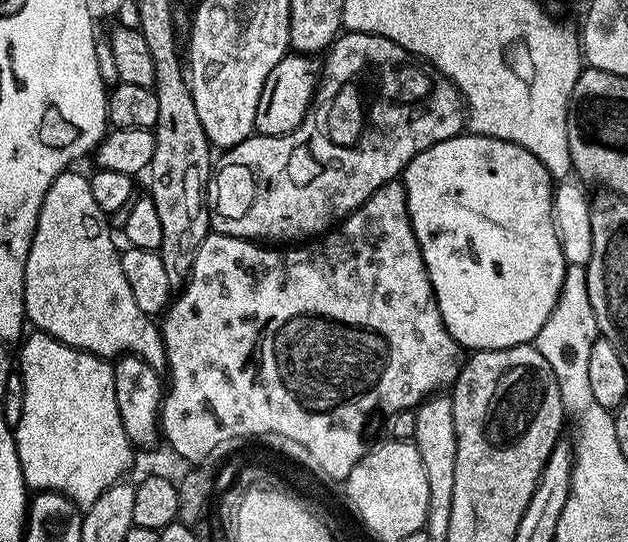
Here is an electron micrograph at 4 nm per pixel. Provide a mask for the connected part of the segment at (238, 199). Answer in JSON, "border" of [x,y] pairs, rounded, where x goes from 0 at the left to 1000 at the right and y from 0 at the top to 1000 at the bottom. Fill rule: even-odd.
{"border":[[[543,59],[541,66],[522,85],[513,105],[510,155],[503,161],[503,177],[497,181],[497,197],[486,212],[482,227],[468,242],[447,253],[416,253],[403,249],[377,269],[355,277],[347,303],[341,312],[341,332],[331,352],[331,406],[336,421],[346,430],[358,430],[368,437],[387,437],[409,448],[484,448],[505,434],[514,434],[557,399],[570,382],[583,376],[618,334],[632,332],[642,321],[643,310],[672,279],[691,271],[691,264],[704,264],[718,253],[734,251],[742,231],[742,196],[739,181],[725,157],[705,142],[697,129],[677,116],[670,107],[648,98],[634,79],[594,61]]]}

